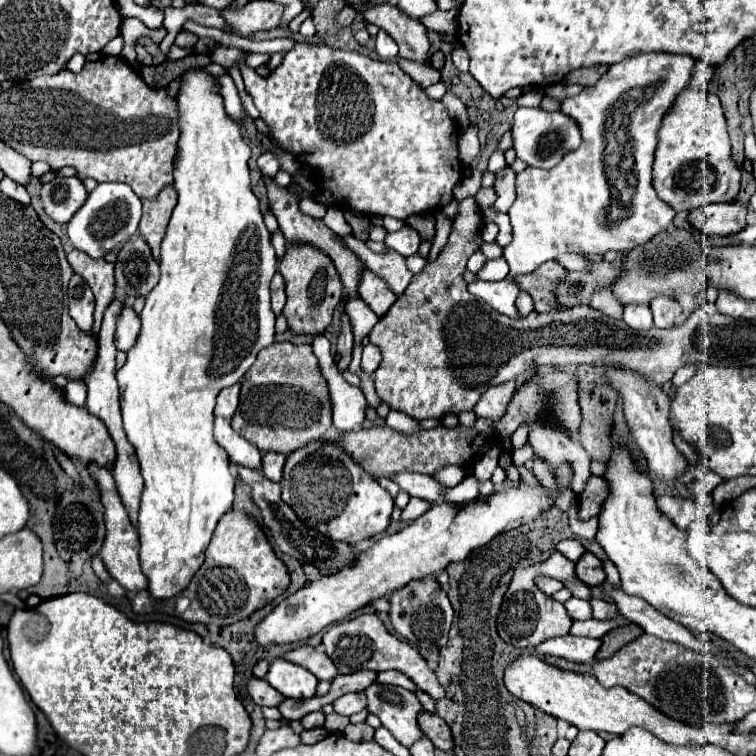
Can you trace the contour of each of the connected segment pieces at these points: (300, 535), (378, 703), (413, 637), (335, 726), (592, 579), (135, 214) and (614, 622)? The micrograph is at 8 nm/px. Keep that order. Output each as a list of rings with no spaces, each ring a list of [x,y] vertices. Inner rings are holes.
[[[236,467],[238,477],[252,489],[252,499],[254,503],[260,507],[262,517],[264,517],[264,525],[272,531],[274,541],[278,543],[278,547],[282,549],[282,553],[298,559],[300,563],[308,563],[314,565],[318,569],[344,569],[344,567],[352,567],[354,559],[356,559],[356,551],[352,545],[342,543],[342,541],[332,541],[326,535],[320,535],[316,529],[310,529],[308,525],[304,525],[296,513],[280,499],[280,485],[266,479],[260,471],[248,471],[244,467]]]
[[[372,683],[366,689],[366,695],[370,713],[374,713],[404,747],[412,747],[418,739],[424,737],[416,721],[418,713],[422,711],[416,693],[400,687]]]
[[[410,581],[400,591],[394,591],[390,597],[390,619],[392,627],[412,645],[420,649],[440,649],[448,641],[448,631],[452,625],[452,607],[446,591],[436,581]]]
[[[338,713],[326,715],[324,727],[326,727],[330,733],[342,733],[346,725],[348,725],[348,717],[342,717],[342,715],[338,715]]]
[[[584,553],[580,557],[580,561],[576,563],[576,577],[590,585],[590,587],[596,587],[596,585],[602,585],[606,581],[606,573],[602,569],[602,561],[598,557],[594,557],[592,553]]]
[[[98,183],[98,187],[88,195],[84,207],[72,217],[68,223],[70,243],[90,255],[92,259],[100,259],[110,253],[116,245],[128,241],[138,233],[138,223],[142,215],[142,201],[126,183]]]
[[[616,615],[612,619],[606,619],[606,621],[596,621],[596,619],[588,619],[588,621],[574,621],[570,633],[572,635],[578,635],[578,637],[602,637],[606,635],[608,631],[616,629],[616,627],[622,627],[622,625],[628,625],[630,621]]]

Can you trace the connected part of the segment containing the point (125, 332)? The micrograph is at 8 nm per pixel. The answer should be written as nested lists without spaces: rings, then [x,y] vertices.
[[[124,307],[116,329],[116,349],[130,351],[138,339],[138,333],[140,333],[140,317],[134,313],[132,307]]]

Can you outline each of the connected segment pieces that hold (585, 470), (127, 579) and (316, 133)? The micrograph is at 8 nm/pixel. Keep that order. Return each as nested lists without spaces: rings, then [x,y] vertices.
[[[532,427],[528,443],[534,449],[534,455],[548,463],[550,469],[556,469],[562,463],[568,463],[572,469],[570,487],[582,491],[584,483],[590,477],[590,457],[582,445],[574,439],[568,439],[562,431],[544,431],[544,427]]]
[[[90,467],[90,475],[98,479],[98,489],[100,489],[100,501],[104,505],[104,525],[106,525],[106,537],[104,537],[104,545],[100,549],[100,557],[108,569],[108,573],[130,593],[138,593],[142,589],[146,589],[148,579],[144,577],[144,573],[140,571],[140,561],[138,561],[138,551],[140,551],[140,541],[136,535],[136,529],[132,527],[128,513],[122,505],[122,499],[116,491],[112,473],[104,467]]]
[[[296,43],[274,73],[260,77],[246,65],[244,49],[216,45],[210,57],[212,63],[222,65],[226,71],[232,65],[240,69],[246,93],[268,123],[272,137],[294,157],[312,165],[312,169],[320,173],[322,189],[336,197],[336,205],[352,207],[364,215],[406,219],[422,211],[440,209],[452,201],[452,191],[462,179],[456,125],[452,123],[444,103],[430,99],[396,61],[374,61],[356,51]]]

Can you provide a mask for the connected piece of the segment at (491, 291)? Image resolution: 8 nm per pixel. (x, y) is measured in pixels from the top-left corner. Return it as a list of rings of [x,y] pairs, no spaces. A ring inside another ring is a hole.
[[[504,279],[504,281],[496,281],[496,283],[488,283],[482,285],[482,281],[474,281],[468,285],[468,291],[476,297],[480,297],[482,301],[486,301],[492,309],[508,315],[508,317],[516,317],[516,309],[514,309],[514,301],[518,295],[516,283],[512,283],[512,279]]]

